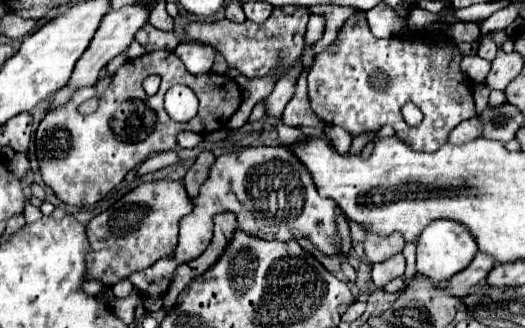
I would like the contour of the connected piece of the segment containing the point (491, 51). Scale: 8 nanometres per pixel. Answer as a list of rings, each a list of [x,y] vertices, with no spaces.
[[[484,36],[482,38],[482,46],[480,46],[480,50],[478,50],[478,56],[480,58],[484,58],[484,60],[488,60],[488,62],[492,62],[496,58],[498,47],[495,42],[492,42],[488,36]]]

